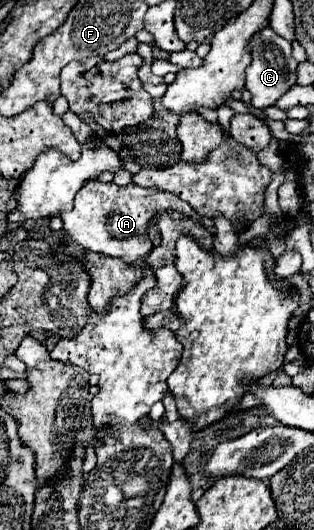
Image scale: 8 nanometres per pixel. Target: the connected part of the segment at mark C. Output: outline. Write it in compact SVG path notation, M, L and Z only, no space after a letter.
M270 27L262 29L250 43L252 63L246 69L246 85L244 89L252 95L252 107L268 109L276 105L276 101L296 83L296 67L298 61L292 57L292 45L286 43L280 35L276 35Z

